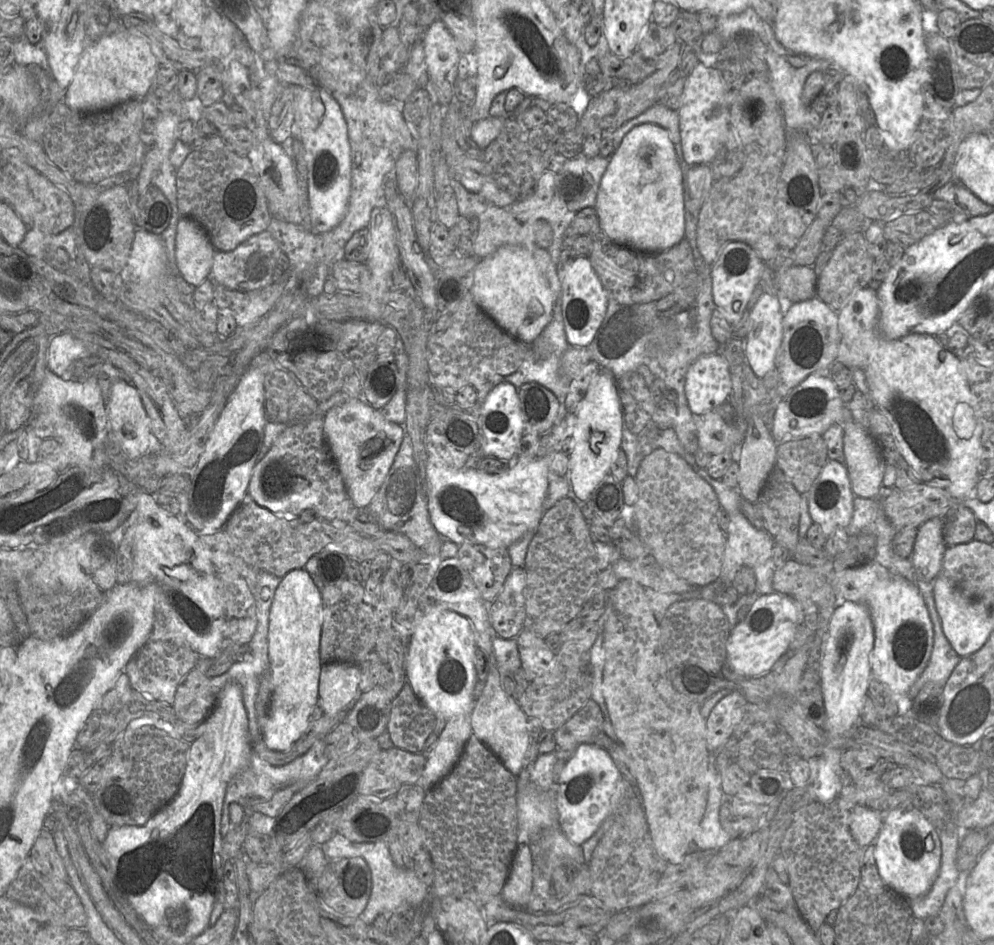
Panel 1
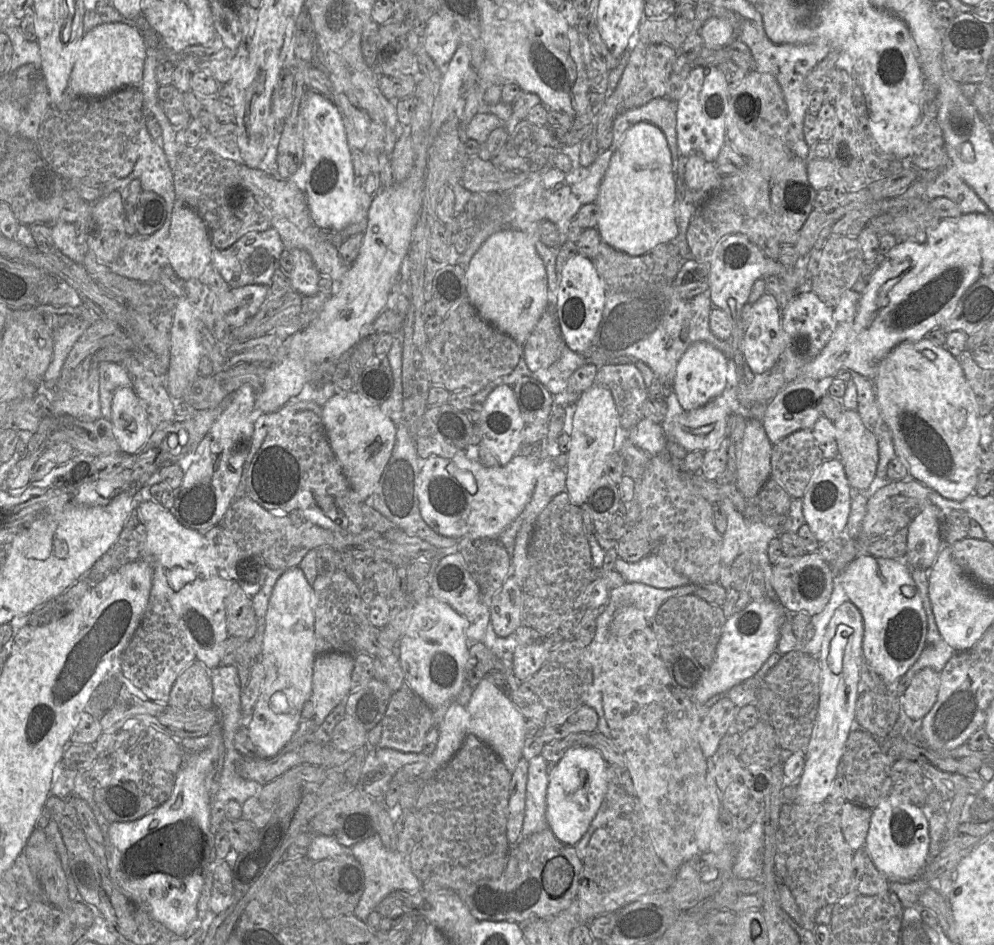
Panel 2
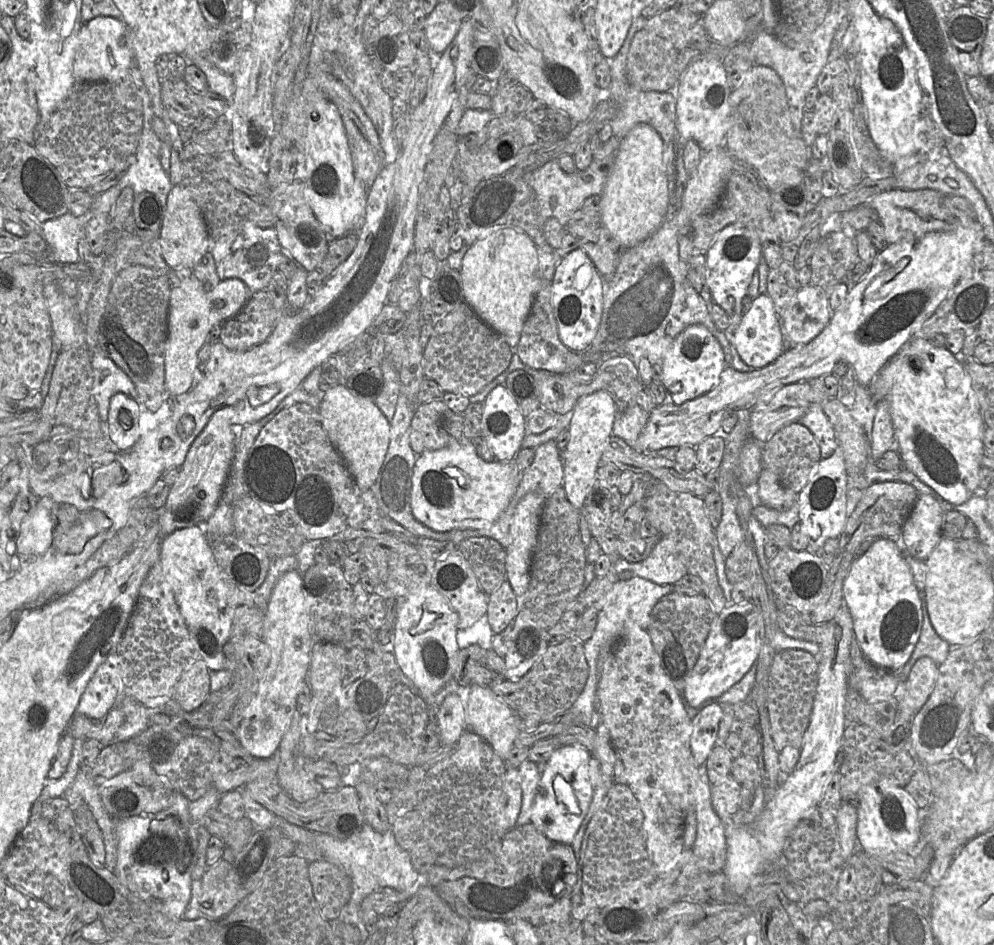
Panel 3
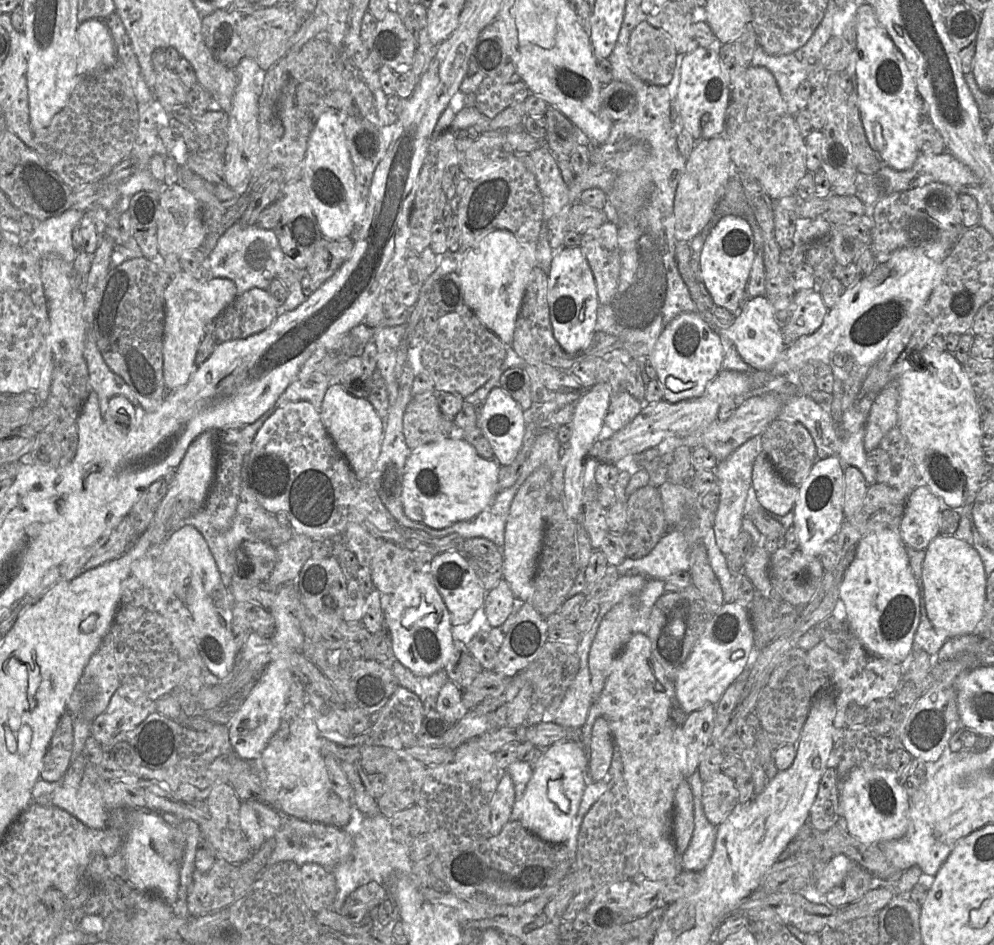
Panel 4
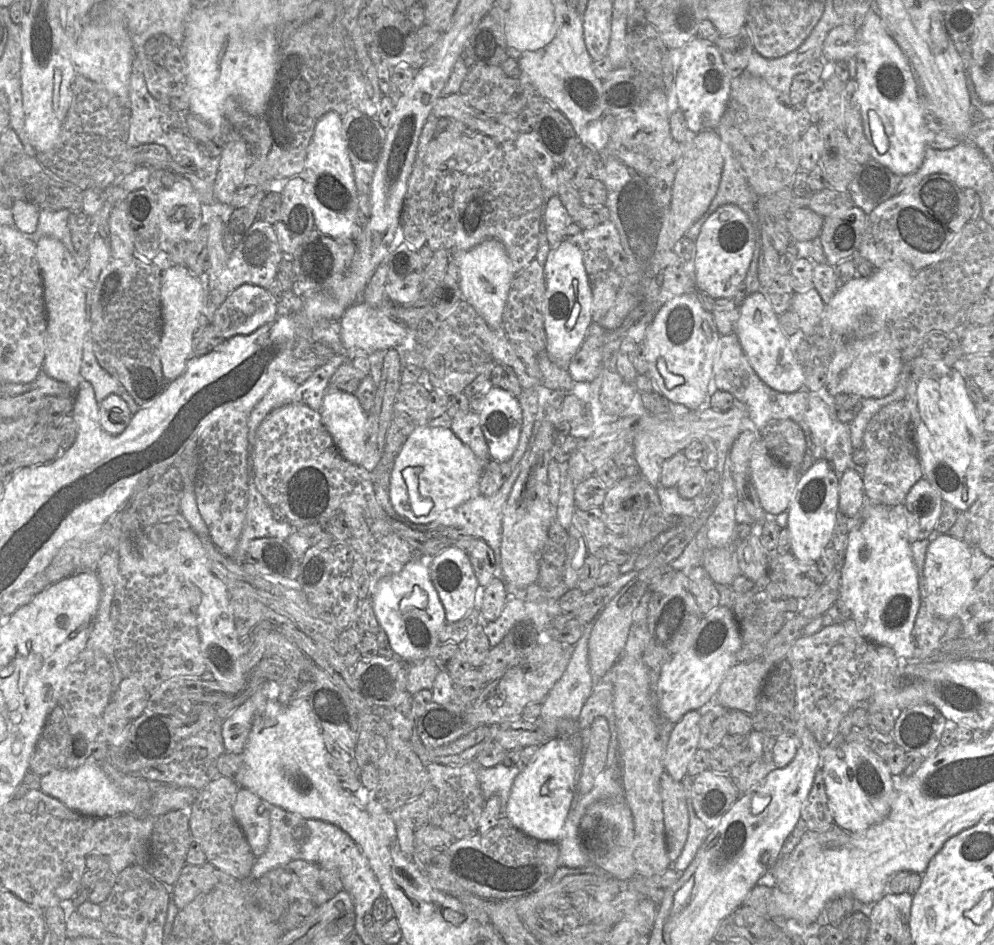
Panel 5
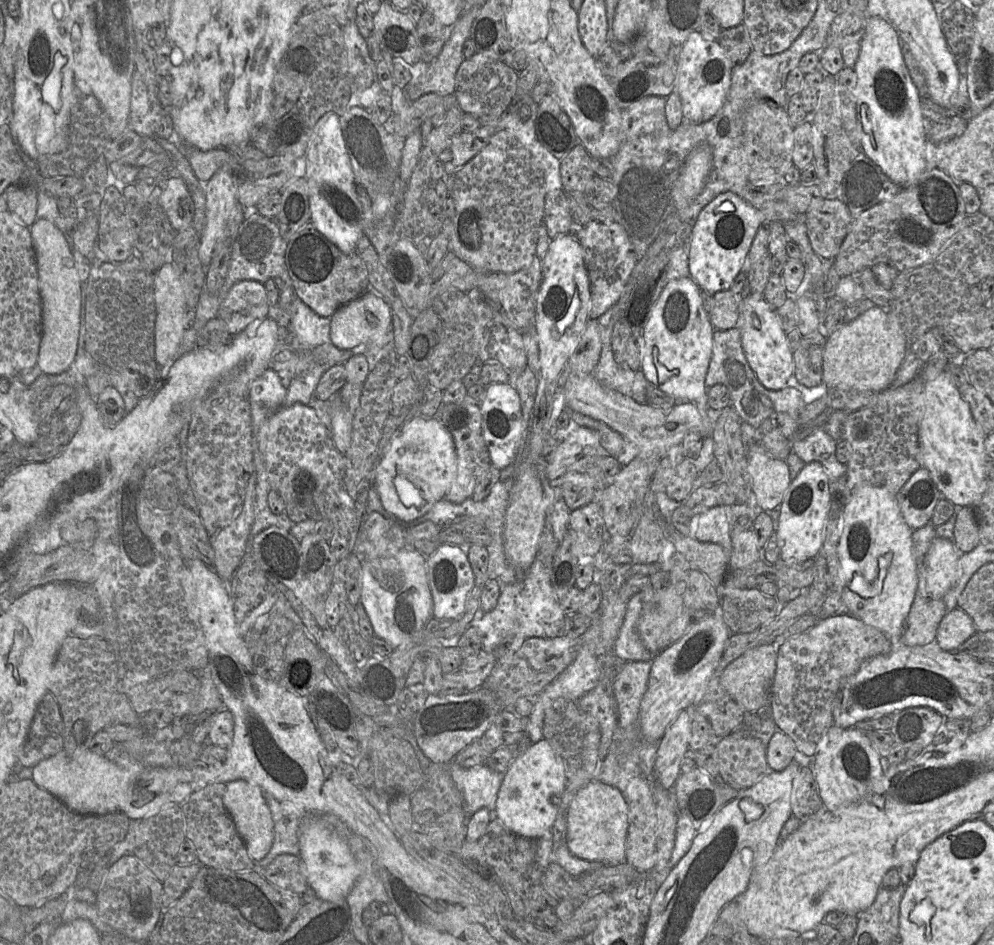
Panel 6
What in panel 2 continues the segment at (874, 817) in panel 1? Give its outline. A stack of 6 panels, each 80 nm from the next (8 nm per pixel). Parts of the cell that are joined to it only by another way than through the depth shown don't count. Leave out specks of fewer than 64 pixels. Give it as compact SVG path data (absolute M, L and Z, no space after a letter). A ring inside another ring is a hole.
M846 801L841 812L841 828L847 844L857 852L865 846L873 809Z

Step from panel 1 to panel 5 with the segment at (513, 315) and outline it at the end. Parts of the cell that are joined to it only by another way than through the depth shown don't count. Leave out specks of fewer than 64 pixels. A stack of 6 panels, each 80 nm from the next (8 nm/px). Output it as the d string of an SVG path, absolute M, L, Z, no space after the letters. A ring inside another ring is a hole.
M488 239L465 253L457 253L459 284L463 299L469 303L486 324L497 331L502 329L502 315L515 272L501 242Z

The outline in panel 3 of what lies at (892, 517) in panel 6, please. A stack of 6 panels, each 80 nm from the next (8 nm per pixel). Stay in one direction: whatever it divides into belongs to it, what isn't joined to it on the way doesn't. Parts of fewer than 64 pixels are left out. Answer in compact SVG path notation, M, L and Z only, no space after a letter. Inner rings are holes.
M887 538L874 540L869 549L852 562L843 583L843 602L851 614L854 637L865 659L877 667L890 671L900 669L909 661L922 628L922 604L911 570L895 540Z

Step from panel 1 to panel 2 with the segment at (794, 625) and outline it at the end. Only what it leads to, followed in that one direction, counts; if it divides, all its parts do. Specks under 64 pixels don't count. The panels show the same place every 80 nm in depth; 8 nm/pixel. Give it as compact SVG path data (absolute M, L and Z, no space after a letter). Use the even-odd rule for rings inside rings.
M769 599L752 600L743 610L726 619L712 664L705 671L695 694L695 704L703 704L754 676L775 651L779 637L782 609Z

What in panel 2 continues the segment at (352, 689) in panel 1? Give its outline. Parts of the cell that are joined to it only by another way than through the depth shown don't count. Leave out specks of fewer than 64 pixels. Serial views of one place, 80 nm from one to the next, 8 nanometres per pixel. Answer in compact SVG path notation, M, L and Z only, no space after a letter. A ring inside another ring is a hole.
M328 652L315 658L312 678L311 701L314 704L313 719L319 726L332 709L337 706L351 691L351 675L354 660L350 653Z

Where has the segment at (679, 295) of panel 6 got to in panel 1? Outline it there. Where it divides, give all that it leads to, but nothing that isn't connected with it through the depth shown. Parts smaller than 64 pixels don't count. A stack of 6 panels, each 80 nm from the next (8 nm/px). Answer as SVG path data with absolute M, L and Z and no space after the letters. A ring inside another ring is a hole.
M719 353L701 356L689 367L685 396L693 415L715 411L728 402L730 394L729 366Z

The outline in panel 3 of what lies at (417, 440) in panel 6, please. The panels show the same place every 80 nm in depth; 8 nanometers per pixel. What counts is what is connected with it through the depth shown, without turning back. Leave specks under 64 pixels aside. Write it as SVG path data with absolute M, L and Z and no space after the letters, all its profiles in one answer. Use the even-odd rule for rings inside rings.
M464 435L461 443L450 444L440 450L425 451L416 459L412 477L412 513L419 522L437 532L489 526L509 506L524 473L519 471L514 460L508 463L501 463L496 459L492 462L482 460Z

